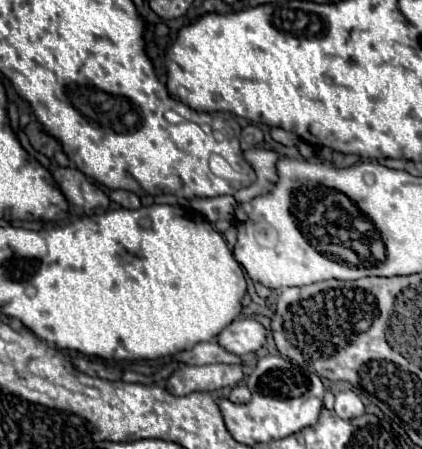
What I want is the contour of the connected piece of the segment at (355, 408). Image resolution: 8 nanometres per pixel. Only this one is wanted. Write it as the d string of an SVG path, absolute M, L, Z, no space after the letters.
M340 391L340 393L336 393L334 411L342 419L354 419L354 417L364 415L364 405L362 405L360 397L354 391Z

